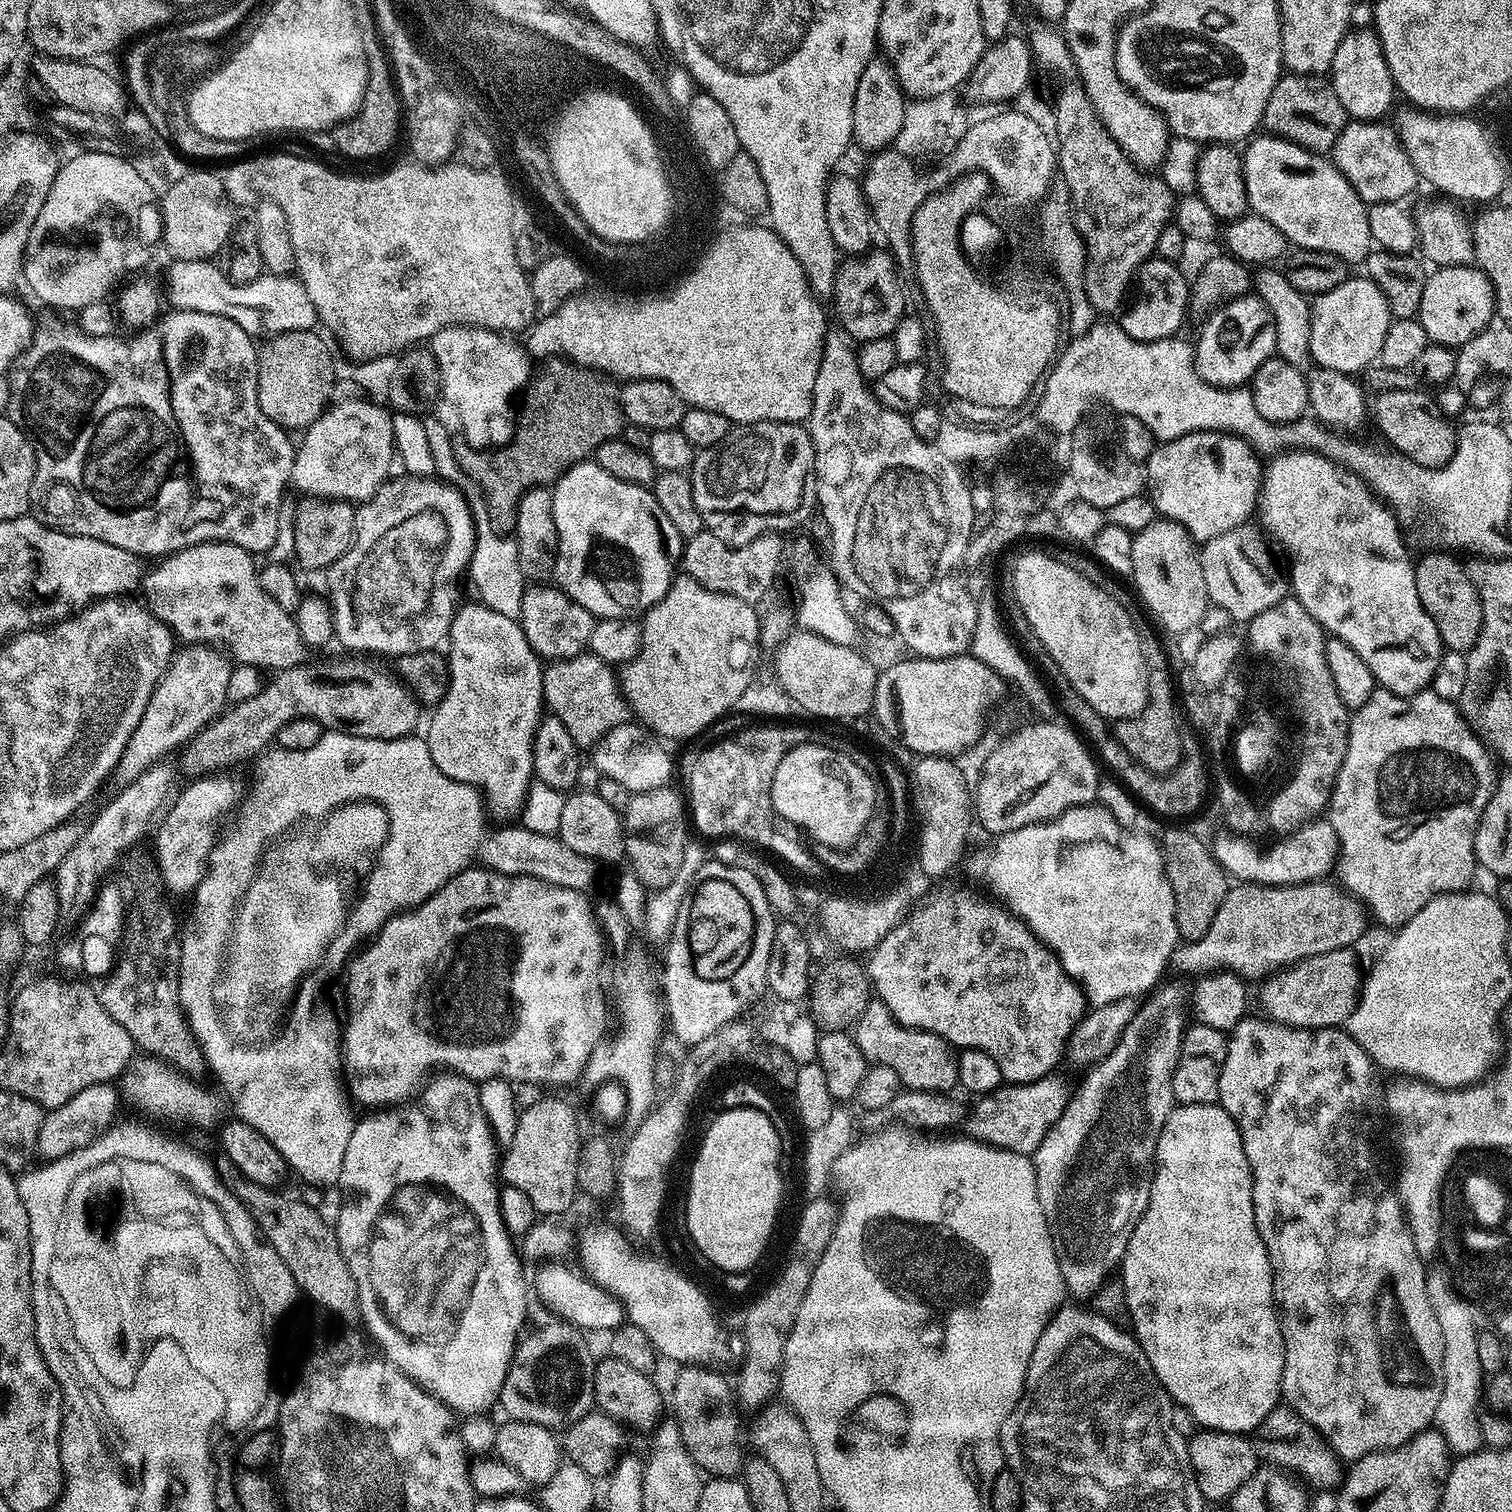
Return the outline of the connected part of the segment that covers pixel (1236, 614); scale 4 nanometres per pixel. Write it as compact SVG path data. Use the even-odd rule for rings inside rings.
M1249 522L1238 525L1234 530L1226 530L1226 534L1218 534L1203 541L1199 549L1208 599L1215 607L1226 610L1233 621L1249 622L1289 595L1289 581L1280 577L1280 572L1268 553L1267 543L1269 541L1265 533L1255 523Z

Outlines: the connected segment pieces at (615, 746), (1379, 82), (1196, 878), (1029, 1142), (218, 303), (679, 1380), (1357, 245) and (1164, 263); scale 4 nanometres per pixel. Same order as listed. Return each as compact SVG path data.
M635 723L619 724L608 731L592 750L592 763L601 775L614 778L630 794L665 787L671 781L669 778L672 774L666 746L647 727Z
M1353 27L1342 38L1342 42L1338 42L1330 69L1330 83L1334 94L1338 94L1338 102L1342 102L1351 119L1379 121L1387 117L1384 115L1391 110L1392 99L1397 99L1398 93L1380 40L1371 27Z
M1168 828L1158 843L1164 853L1164 873L1168 876L1170 890L1174 894L1176 925L1181 941L1200 940L1210 930L1222 898L1226 898L1230 877L1224 867L1212 855L1212 849L1203 844L1188 828Z
M1056 1074L1043 1076L1041 1080L1035 1080L1029 1084L1005 1083L998 1090L979 1097L975 1101L976 1105L969 1110L968 1116L966 1112L963 1117L963 1135L967 1139L979 1140L982 1144L988 1144L991 1148L1001 1148L1019 1156L1031 1157L1032 1153L1038 1150L1038 1146L1042 1146L1042 1138L1046 1138L1046 1134L1054 1126L1054 1122L1058 1122L1058 1118L1062 1118L1068 1105L1070 1088L1067 1088L1058 1077L1059 1075Z
M175 260L170 266L166 298L177 311L218 314L230 318L253 338L261 338L266 332L266 335L273 336L311 331L317 325L316 307L306 294L304 284L293 275L264 272L254 282L234 284L213 261Z
M708 1366L679 1369L672 1388L672 1400L676 1403L674 1416L682 1430L686 1450L701 1473L712 1478L736 1478L746 1463L744 1444L740 1441L740 1412L736 1409L738 1396L727 1378L712 1370Z
M1263 135L1249 139L1248 149L1242 152L1249 209L1278 226L1284 239L1297 249L1326 250L1349 262L1367 261L1374 251L1368 221L1369 205L1356 193L1354 186L1346 182L1331 159L1307 152L1281 136Z
M1150 258L1139 270L1138 284L1140 280L1140 289L1136 292L1136 301L1132 305L1127 305L1126 311L1119 317L1118 323L1126 334L1130 334L1130 338L1135 340L1165 340L1167 336L1177 335L1184 324L1184 315L1190 309L1190 280L1179 272L1177 265L1170 260L1162 260L1159 258Z

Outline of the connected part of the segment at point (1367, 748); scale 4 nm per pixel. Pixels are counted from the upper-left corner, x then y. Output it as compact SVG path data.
M1377 690L1366 703L1355 709L1348 725L1348 753L1336 775L1336 784L1332 787L1330 821L1337 832L1337 841L1340 843L1339 856L1334 869L1335 879L1339 887L1343 888L1349 896L1355 896L1364 905L1371 919L1373 916L1378 923L1385 924L1386 927L1392 928L1391 930L1399 930L1406 922L1410 922L1410 918L1414 918L1414 914L1418 914L1418 910L1422 910L1422 906L1426 906L1426 902L1430 902L1436 896L1464 890L1471 885L1468 883L1471 882L1472 875L1478 872L1478 861L1474 850L1478 822L1486 810L1486 802L1490 802L1498 779L1498 771L1496 772L1491 758L1488 757L1489 749L1485 741L1464 719L1459 707L1453 701L1451 704L1446 697L1432 691L1416 692L1413 696L1399 696L1393 692Z

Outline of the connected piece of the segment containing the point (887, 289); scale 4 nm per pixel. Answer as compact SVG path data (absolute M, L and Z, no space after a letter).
M869 251L863 256L845 259L836 272L834 301L840 311L843 327L852 335L853 341L863 342L891 337L901 319L906 315L904 292L900 289L901 273L887 251Z

